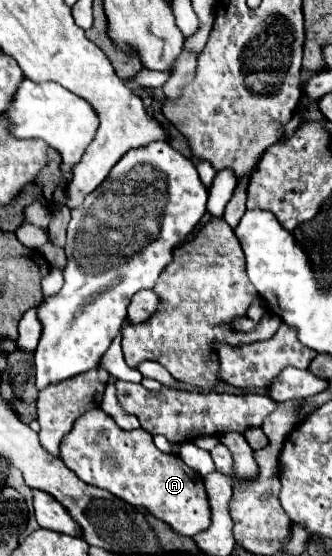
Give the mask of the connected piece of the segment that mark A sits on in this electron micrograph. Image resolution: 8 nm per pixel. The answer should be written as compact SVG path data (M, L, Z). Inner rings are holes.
M98 407L76 419L72 431L60 443L60 457L84 483L108 489L122 501L148 509L180 535L194 537L210 527L210 505L202 477L178 455L158 451L148 431L124 431Z

